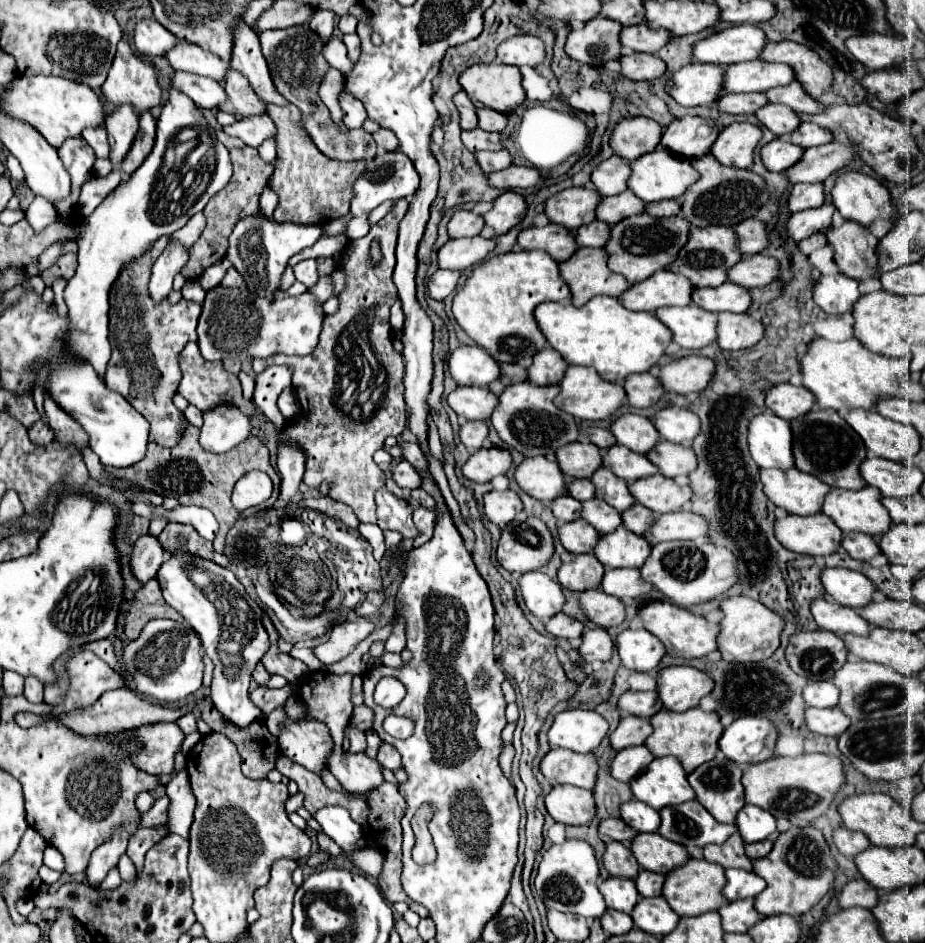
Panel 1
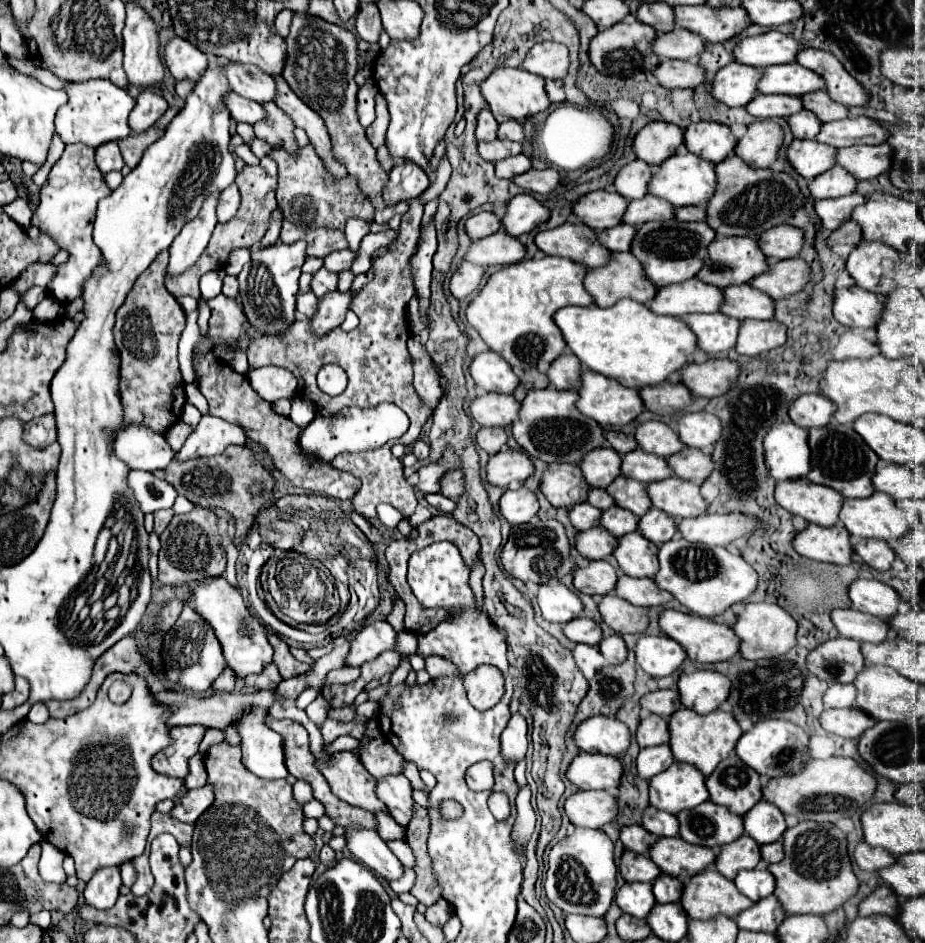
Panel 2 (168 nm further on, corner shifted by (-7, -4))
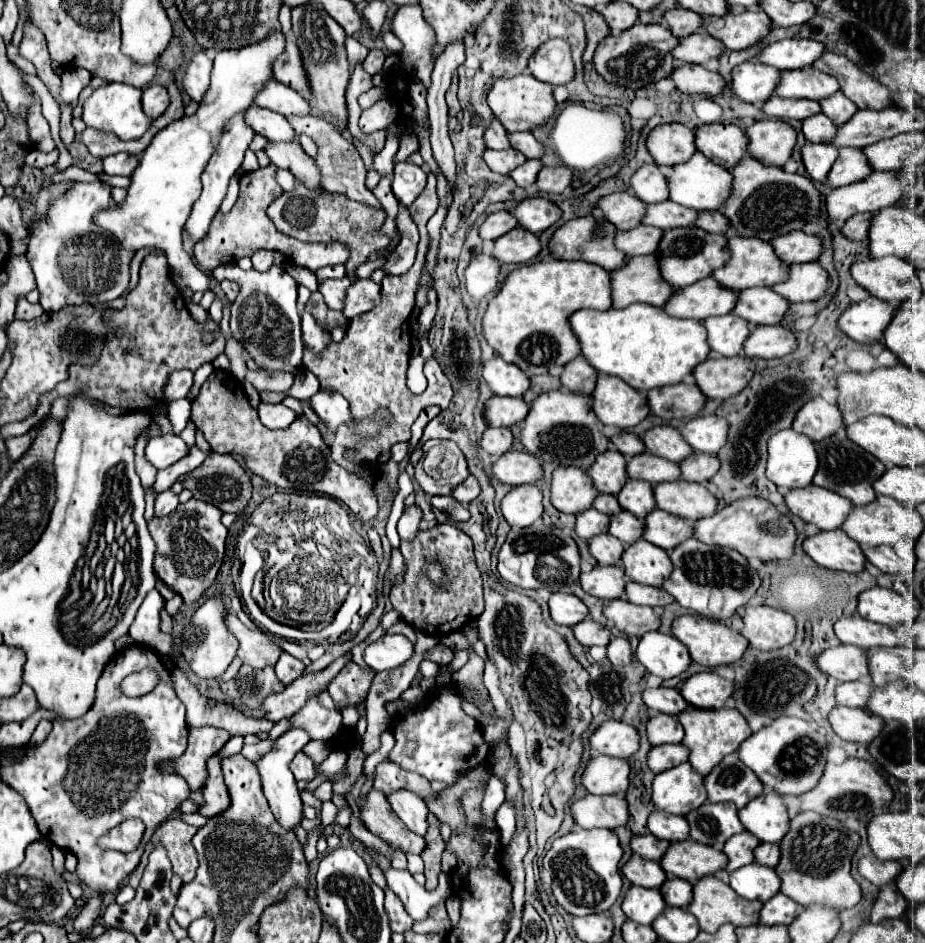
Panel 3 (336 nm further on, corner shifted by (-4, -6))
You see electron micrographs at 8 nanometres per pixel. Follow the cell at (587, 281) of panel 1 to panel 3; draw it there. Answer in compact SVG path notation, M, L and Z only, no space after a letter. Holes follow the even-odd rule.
M635 256L611 274L613 308L625 308L633 302L645 302L663 308L673 294L671 284L659 276L655 256Z

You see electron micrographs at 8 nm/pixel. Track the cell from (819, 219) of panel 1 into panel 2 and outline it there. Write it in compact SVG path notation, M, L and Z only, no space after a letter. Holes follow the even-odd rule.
M852 192L850 196L842 196L842 198L816 200L814 208L816 208L818 218L822 220L824 230L832 232L832 230L836 230L838 226L842 226L842 224L850 218L854 206L860 206L866 198L868 198L868 196L864 196L864 194Z

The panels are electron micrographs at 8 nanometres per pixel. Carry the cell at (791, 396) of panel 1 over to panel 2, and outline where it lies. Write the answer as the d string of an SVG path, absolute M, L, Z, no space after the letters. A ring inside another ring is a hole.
M802 394L790 406L790 418L800 428L818 428L826 426L834 416L834 402L822 394Z

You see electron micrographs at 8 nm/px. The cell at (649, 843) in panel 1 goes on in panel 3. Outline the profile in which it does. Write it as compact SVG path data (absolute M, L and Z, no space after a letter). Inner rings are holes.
M683 840L671 842L659 864L667 874L695 884L701 876L723 870L727 856L715 848L695 844L695 840Z

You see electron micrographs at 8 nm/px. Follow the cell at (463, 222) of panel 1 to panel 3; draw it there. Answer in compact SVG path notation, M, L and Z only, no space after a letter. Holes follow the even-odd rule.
M493 212L487 216L487 220L479 226L479 236L483 240L495 240L503 234L507 234L509 230L513 230L517 226L517 220L511 216L511 212Z

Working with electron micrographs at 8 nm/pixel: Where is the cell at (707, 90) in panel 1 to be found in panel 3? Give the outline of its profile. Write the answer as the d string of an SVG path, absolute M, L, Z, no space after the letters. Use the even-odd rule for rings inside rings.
M743 62L731 70L733 94L739 100L749 102L753 106L761 106L763 100L767 100L773 94L777 82L779 70L759 62Z

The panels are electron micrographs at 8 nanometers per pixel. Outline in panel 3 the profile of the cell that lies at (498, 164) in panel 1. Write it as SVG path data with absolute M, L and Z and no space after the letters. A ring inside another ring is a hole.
M527 160L525 164L521 164L519 168L515 168L509 176L519 184L519 186L531 186L535 182L535 176L537 172L543 168L541 160Z

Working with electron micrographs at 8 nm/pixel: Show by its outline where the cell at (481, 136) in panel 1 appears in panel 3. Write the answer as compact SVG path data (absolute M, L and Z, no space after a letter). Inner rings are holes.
M507 148L507 150L485 150L483 160L487 162L487 166L493 172L509 174L513 168L517 168L519 164L523 164L527 158L519 150Z

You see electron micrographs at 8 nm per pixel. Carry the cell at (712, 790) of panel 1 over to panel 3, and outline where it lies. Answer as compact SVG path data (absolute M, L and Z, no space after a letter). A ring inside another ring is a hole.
M737 752L725 756L703 778L703 784L711 802L733 802L737 810L763 792L761 780L739 760Z

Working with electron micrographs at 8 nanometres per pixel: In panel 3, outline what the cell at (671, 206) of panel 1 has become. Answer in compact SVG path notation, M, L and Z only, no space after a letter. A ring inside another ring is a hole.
M699 212L695 226L713 232L713 234L725 234L727 232L727 218L721 212Z

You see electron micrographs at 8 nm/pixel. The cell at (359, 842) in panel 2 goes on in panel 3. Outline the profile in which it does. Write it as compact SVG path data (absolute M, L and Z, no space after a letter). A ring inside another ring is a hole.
M389 868L383 874L385 874L385 880L387 880L387 886L401 898L401 902L405 904L405 908L413 916L413 920L427 918L429 908L445 902L451 894L451 880L449 880L447 874L441 874L439 886L433 892L419 886L407 870Z

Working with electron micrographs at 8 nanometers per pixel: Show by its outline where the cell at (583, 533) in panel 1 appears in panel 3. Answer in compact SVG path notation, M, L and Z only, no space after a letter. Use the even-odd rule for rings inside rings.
M599 534L593 536L589 540L589 554L603 566L603 564L619 564L621 562L621 554L623 554L625 546L611 534Z

